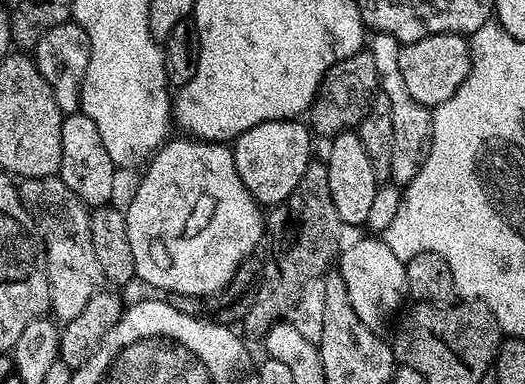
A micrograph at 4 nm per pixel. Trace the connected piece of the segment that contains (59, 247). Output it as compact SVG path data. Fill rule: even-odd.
M59 175L29 176L19 181L18 187L26 210L32 215L36 229L44 238L44 257L46 258L50 302L52 303L51 315L60 322L78 318L78 314L82 314L83 308L86 307L86 302L90 302L90 298L102 284L98 258L94 258L94 242L90 238L89 205L81 202L78 194L74 194L74 190L70 190L70 186L66 186L66 182L62 182Z

